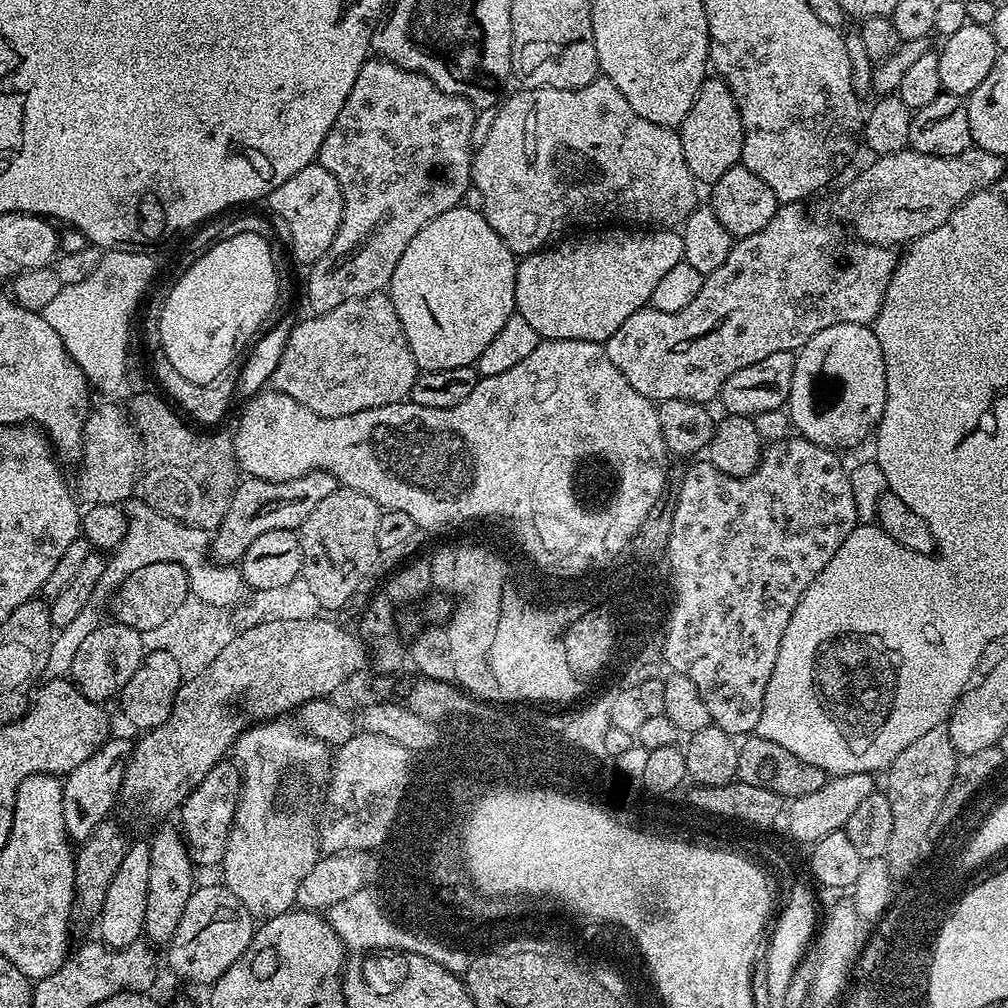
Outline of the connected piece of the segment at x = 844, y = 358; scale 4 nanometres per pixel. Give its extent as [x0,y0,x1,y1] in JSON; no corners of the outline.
[786,322,888,450]

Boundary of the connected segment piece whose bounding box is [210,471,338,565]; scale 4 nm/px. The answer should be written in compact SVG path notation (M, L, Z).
M311 472L302 478L286 482L270 482L244 478L237 483L236 492L224 515L223 522L211 537L211 555L221 565L235 565L244 557L250 542L266 530L296 530L310 518L314 506L319 506L328 495L334 494L338 481L329 472Z

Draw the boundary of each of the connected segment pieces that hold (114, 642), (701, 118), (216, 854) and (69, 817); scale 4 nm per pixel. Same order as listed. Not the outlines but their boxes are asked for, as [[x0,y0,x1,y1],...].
[[68,622,148,704],[678,78,744,185],[178,762,240,868],[62,738,133,842]]

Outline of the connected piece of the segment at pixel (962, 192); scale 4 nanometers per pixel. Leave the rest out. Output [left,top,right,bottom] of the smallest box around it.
[836,147,1006,246]

